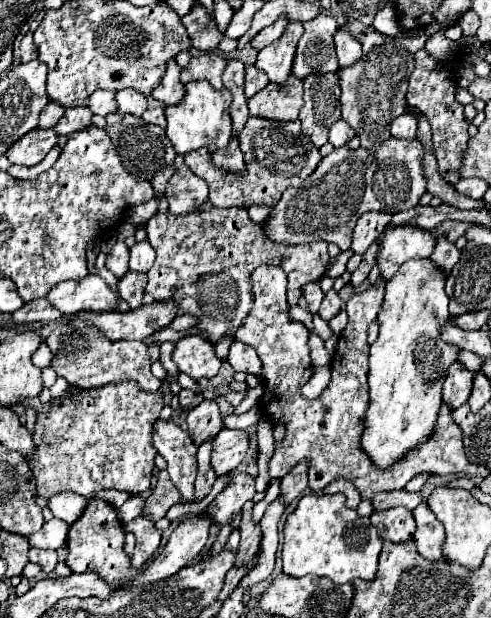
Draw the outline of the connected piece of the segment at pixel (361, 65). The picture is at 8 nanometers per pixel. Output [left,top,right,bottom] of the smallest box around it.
[338,29,414,147]

